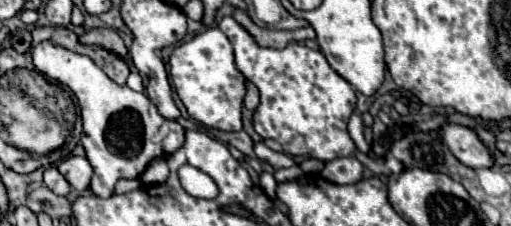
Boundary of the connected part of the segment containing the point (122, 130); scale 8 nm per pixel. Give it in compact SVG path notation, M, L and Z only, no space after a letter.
M42 41L32 49L32 59L42 75L70 87L78 97L84 123L82 145L86 159L94 169L90 189L96 197L110 197L118 179L140 177L156 157L170 157L186 141L184 127L178 121L158 115L158 109L144 93L136 93L126 85L110 81L90 57Z

